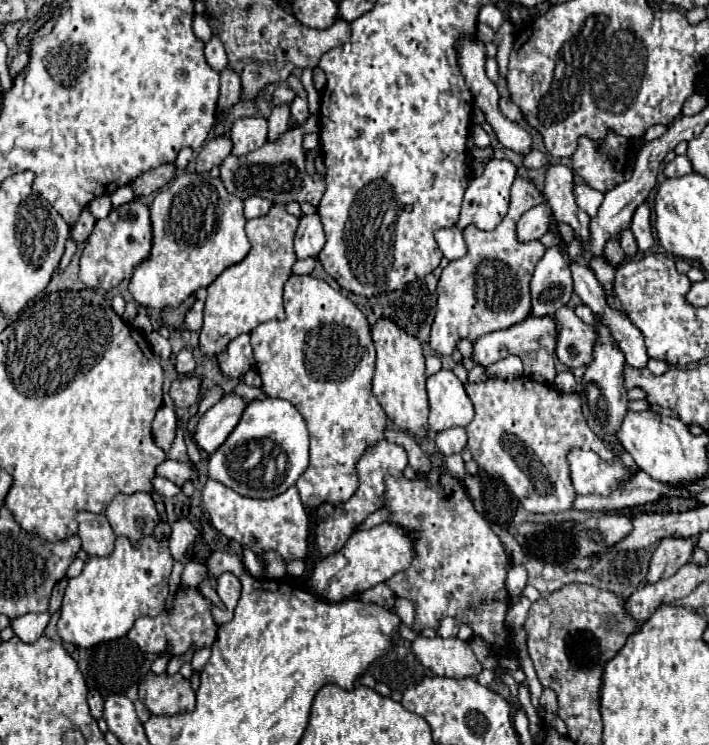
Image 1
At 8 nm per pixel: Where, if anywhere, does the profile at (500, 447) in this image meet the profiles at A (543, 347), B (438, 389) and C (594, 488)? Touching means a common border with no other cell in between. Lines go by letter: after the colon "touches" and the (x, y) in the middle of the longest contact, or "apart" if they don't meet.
A: touches (537, 380)
B: touches (472, 404)
C: touches (587, 449)

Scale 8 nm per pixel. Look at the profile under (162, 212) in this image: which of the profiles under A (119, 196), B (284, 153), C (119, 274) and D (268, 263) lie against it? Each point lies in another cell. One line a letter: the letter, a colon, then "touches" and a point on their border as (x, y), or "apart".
A: apart
B: touches (228, 190)
C: touches (152, 243)
D: touches (239, 260)

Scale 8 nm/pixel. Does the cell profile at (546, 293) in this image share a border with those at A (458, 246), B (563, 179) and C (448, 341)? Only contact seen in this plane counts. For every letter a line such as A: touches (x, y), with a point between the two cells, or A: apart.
A: apart
B: touches (579, 244)
C: touches (530, 279)

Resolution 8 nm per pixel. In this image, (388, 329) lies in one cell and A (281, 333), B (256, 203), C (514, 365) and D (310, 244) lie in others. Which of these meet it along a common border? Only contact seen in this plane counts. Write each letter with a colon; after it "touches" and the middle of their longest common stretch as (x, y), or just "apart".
A: touches (372, 377)
B: apart
C: apart
D: apart

